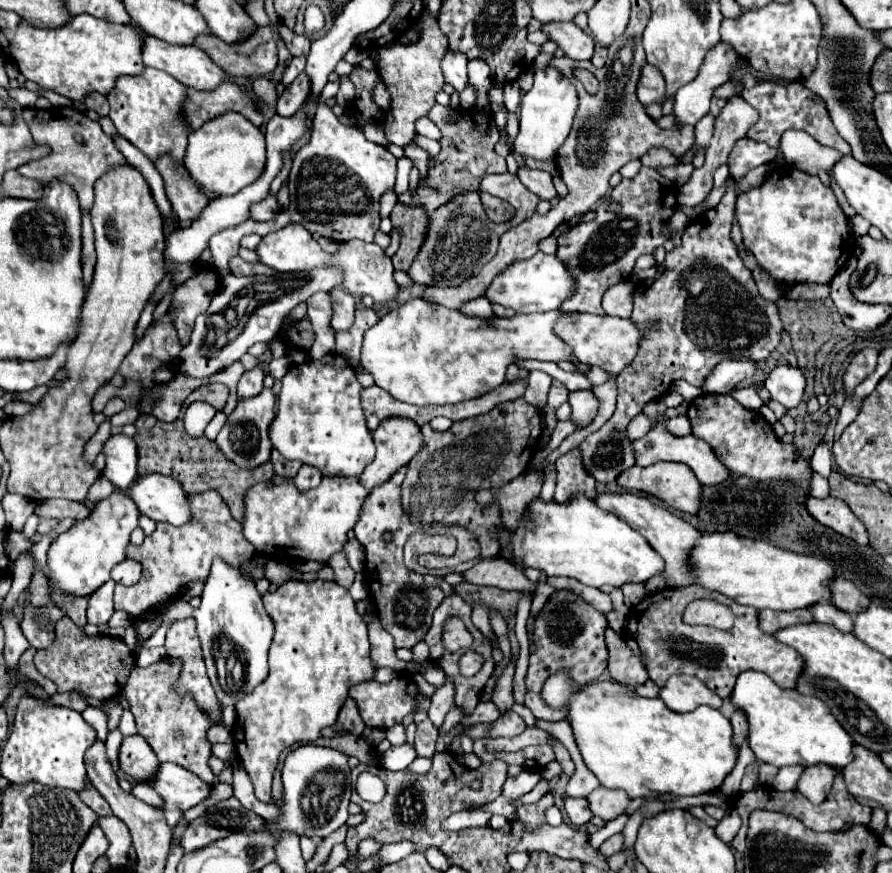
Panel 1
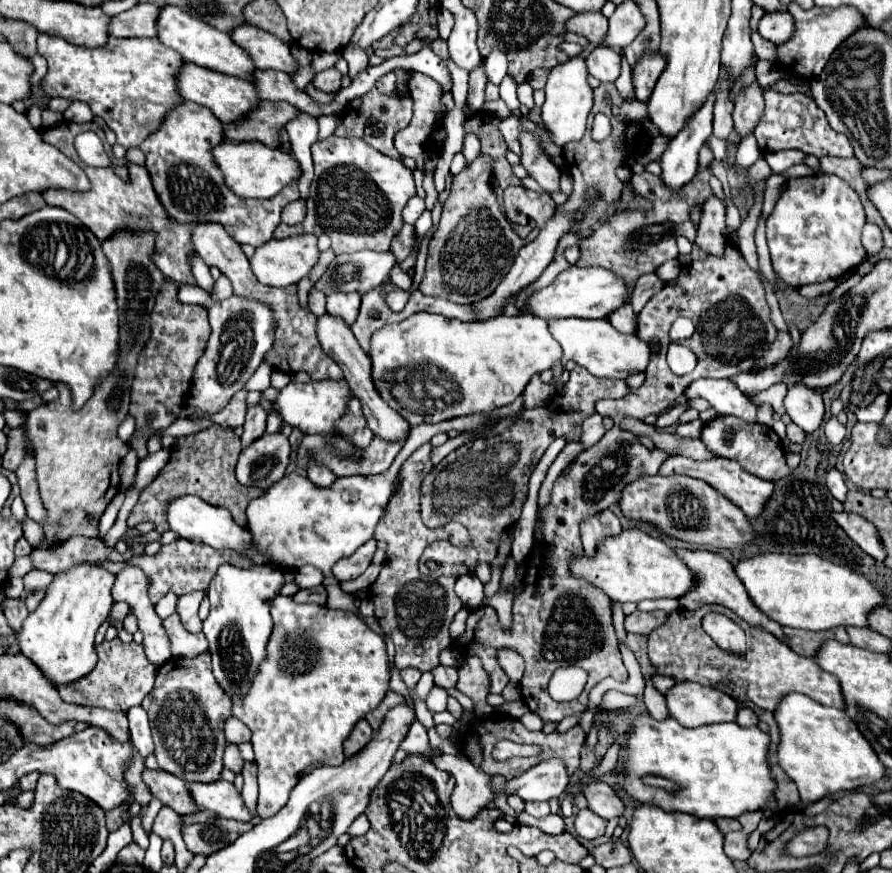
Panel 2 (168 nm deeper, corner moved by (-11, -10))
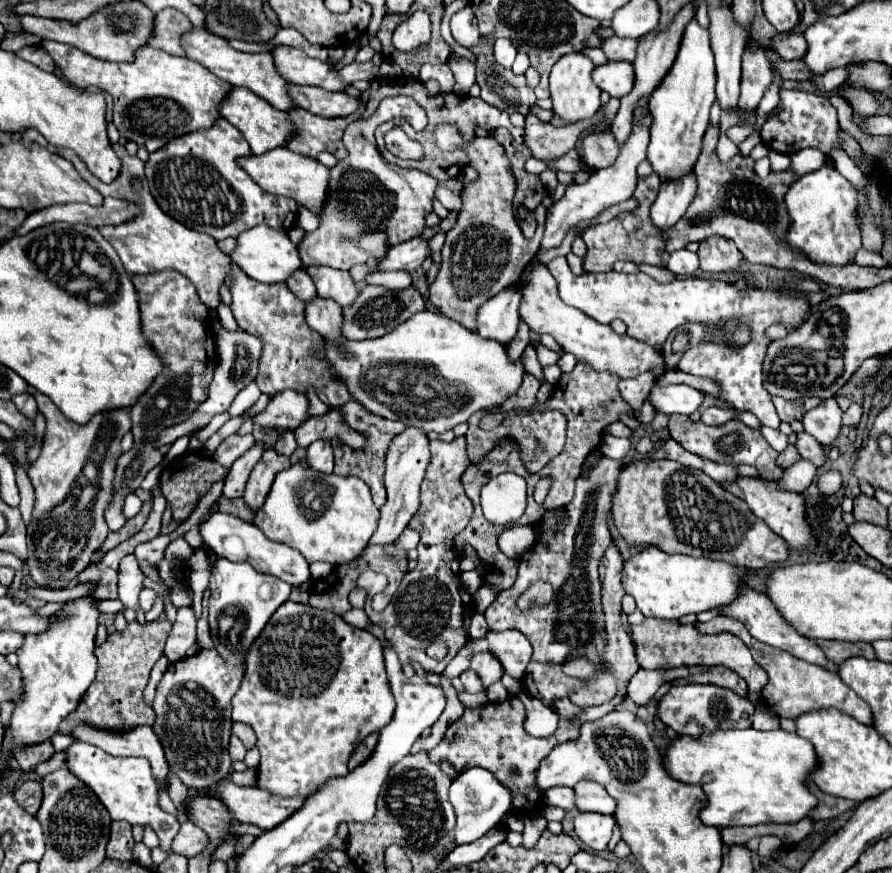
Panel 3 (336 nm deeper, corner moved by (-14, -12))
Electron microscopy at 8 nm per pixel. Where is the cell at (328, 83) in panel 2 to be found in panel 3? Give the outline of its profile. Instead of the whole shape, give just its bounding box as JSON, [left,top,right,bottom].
[340,61,378,85]

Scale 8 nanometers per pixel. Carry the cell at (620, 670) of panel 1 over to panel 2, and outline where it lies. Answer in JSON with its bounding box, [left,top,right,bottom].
[649,675,673,693]

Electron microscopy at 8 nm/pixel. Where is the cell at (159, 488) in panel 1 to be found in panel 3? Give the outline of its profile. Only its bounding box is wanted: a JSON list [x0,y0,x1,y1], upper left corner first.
[200,511,310,585]

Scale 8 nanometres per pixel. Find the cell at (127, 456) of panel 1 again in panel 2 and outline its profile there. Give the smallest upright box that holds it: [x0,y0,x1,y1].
[131,449,169,489]

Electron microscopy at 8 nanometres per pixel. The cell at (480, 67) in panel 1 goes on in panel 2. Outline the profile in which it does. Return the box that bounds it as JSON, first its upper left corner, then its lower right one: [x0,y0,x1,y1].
[485,51,507,85]

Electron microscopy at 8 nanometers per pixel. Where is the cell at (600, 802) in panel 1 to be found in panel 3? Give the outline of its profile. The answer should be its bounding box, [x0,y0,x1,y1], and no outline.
[574,781,614,815]

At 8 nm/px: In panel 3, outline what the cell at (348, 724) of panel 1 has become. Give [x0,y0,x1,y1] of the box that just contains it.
[348,733,378,771]

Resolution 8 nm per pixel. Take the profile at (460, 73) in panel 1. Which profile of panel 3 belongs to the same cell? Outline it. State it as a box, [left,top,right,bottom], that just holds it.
[450,5,480,47]

